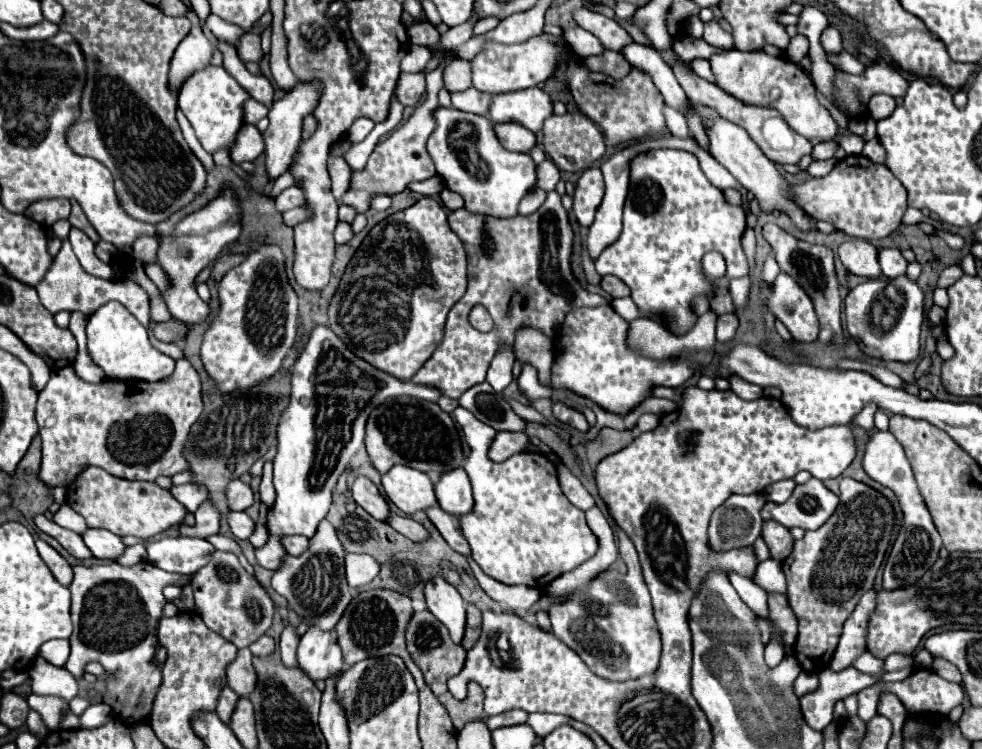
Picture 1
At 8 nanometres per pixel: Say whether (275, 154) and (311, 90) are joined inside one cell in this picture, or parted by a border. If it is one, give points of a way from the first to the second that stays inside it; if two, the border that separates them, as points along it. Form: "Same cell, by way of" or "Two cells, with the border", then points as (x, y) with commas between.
Same cell, by way of (276, 142)

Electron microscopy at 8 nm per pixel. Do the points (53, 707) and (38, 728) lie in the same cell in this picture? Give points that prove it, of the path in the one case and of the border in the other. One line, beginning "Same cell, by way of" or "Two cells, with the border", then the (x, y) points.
Two cells, with the border (29, 709), (34, 709), (36, 712), (38, 712), (38, 714), (40, 714), (41, 719), (43, 720), (46, 728), (49, 731)

